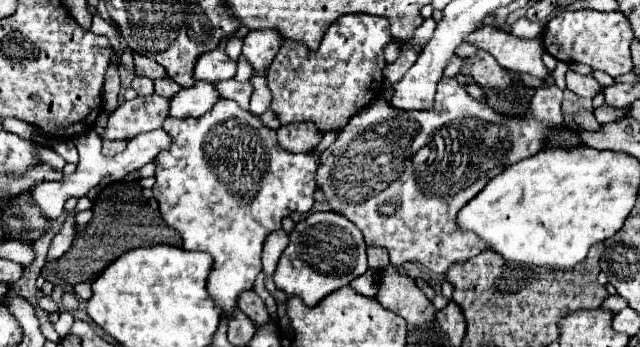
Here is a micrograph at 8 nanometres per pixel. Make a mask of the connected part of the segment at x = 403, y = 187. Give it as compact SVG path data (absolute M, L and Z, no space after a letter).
M444 77L438 83L436 103L430 111L402 111L388 105L384 97L378 97L354 115L338 133L336 141L322 153L316 185L324 193L330 211L344 215L364 233L366 245L388 249L392 265L412 261L444 275L452 263L472 259L486 249L486 243L476 233L456 227L456 213L460 207L476 197L482 187L508 165L528 159L544 147L548 131L564 123L560 103L562 91L554 85L554 79L546 79L546 87L536 89L530 113L524 117L494 113L488 105L474 101L456 77Z

